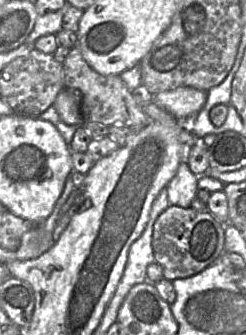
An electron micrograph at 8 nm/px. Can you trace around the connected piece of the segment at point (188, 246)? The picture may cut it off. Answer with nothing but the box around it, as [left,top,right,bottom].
[152,205,224,281]

